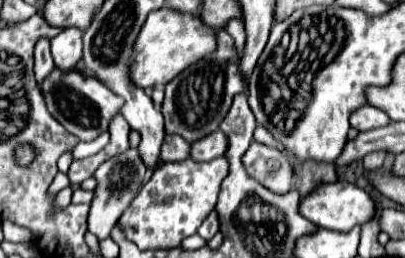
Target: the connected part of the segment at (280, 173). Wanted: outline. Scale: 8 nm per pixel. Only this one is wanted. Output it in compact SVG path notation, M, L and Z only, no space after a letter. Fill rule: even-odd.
M253 141L241 161L247 175L273 193L287 193L291 189L293 167L279 149Z

